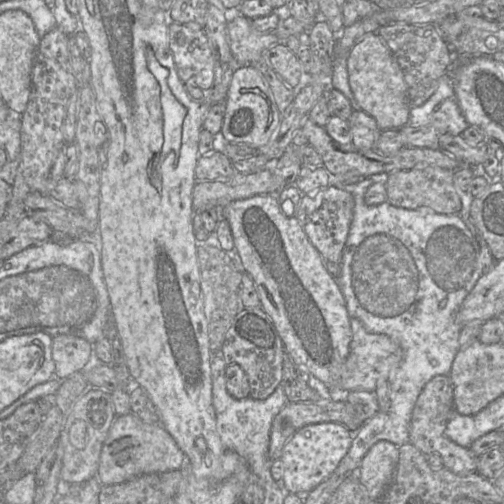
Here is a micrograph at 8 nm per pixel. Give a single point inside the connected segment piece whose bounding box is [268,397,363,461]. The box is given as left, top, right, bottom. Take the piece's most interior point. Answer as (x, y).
(293, 416)

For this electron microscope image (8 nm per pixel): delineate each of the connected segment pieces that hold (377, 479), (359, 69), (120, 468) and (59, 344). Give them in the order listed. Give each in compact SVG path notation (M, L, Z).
M380 440L363 457L358 479L371 499L378 501L382 497L393 477L398 456L398 446Z
M376 32L365 34L347 58L348 81L361 110L372 116L380 130L407 125L411 106L402 70L386 41Z
M131 412L117 415L112 423L101 450L96 477L102 486L113 485L143 474L183 469L185 464L186 455L160 423L144 422Z
M69 334L54 336L51 346L55 364L54 377L61 380L83 371L93 351L93 344Z

